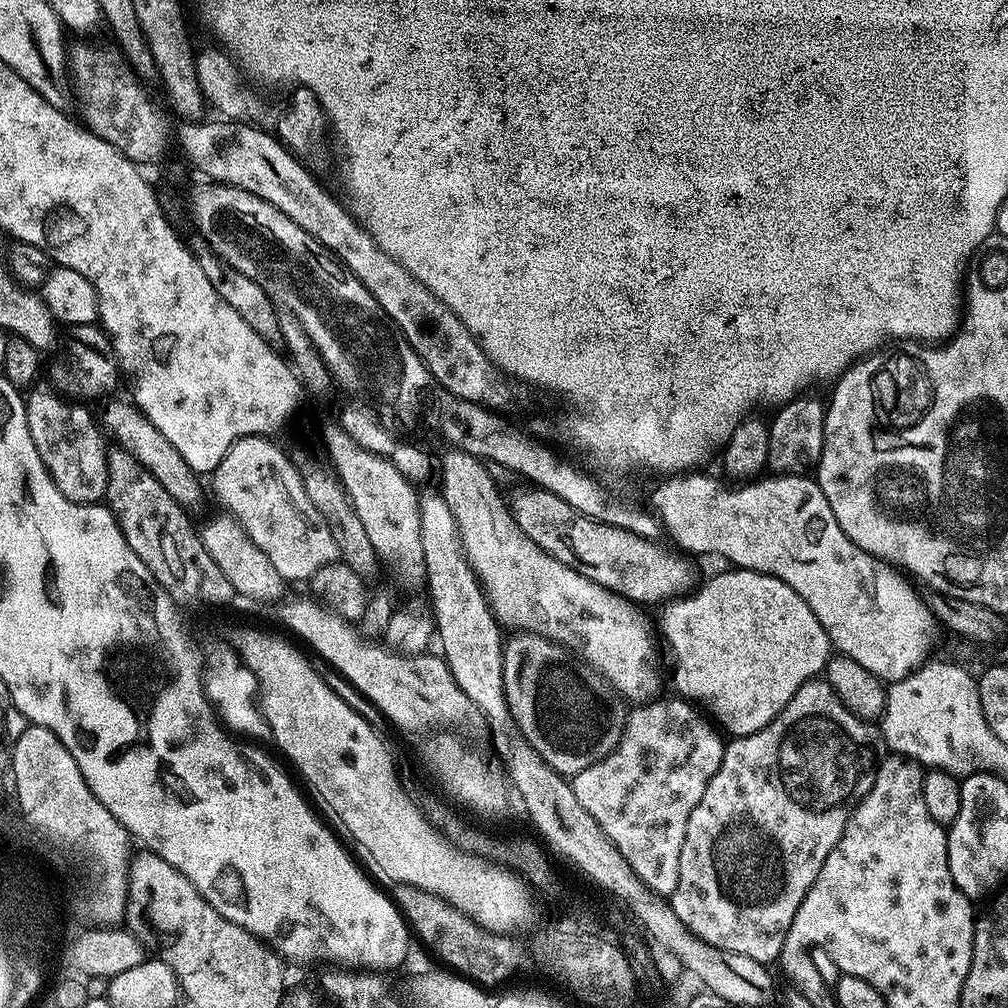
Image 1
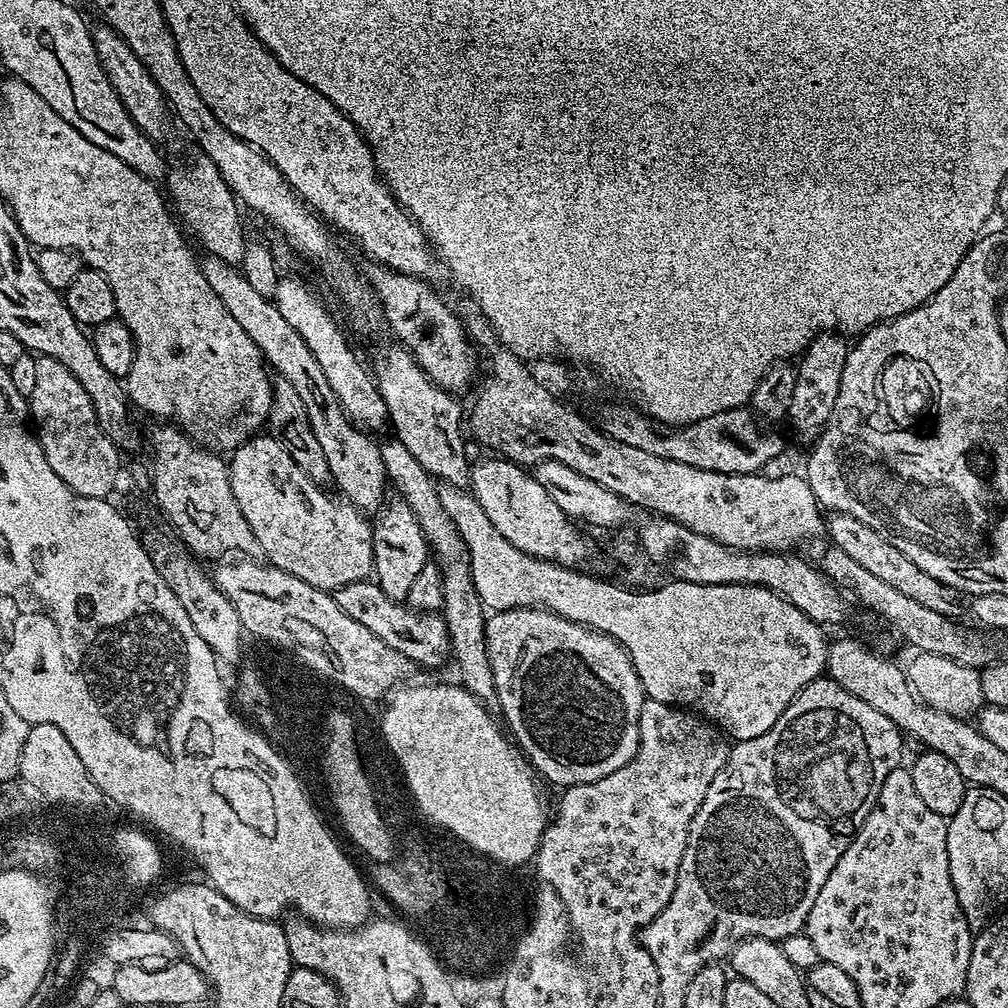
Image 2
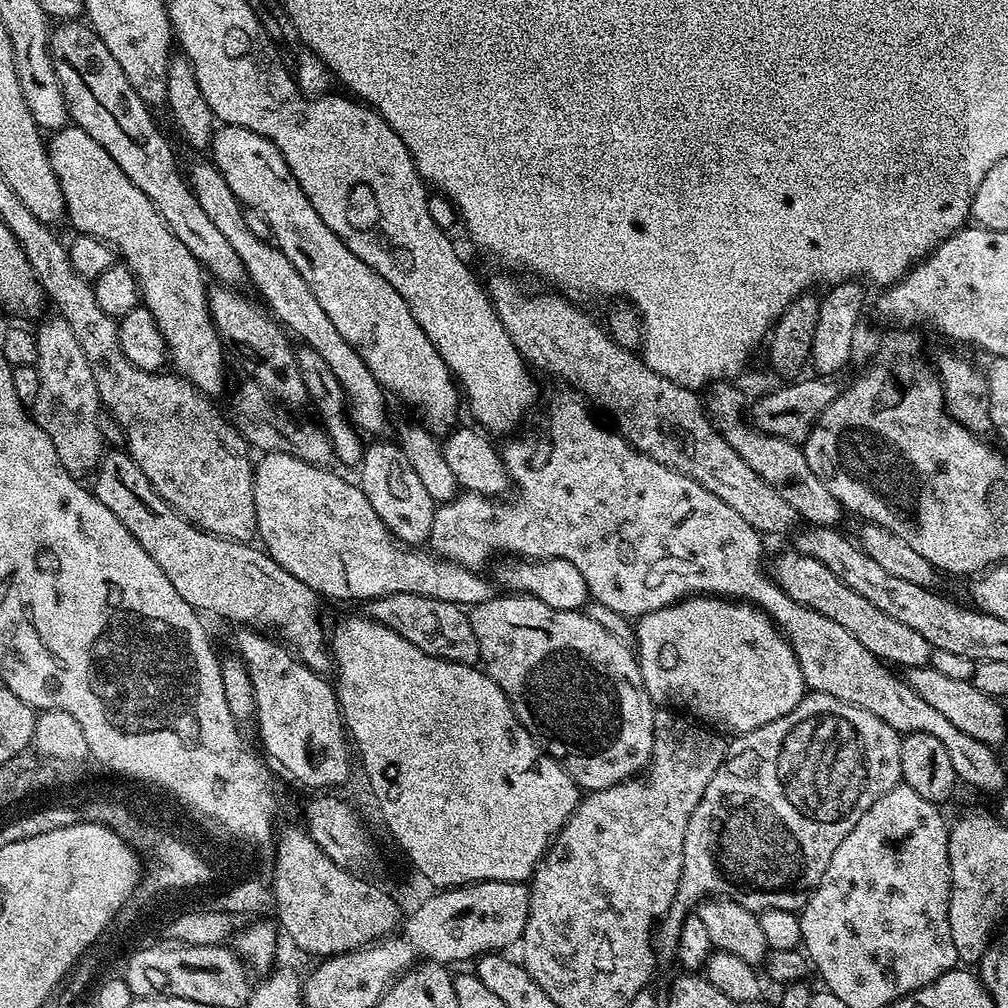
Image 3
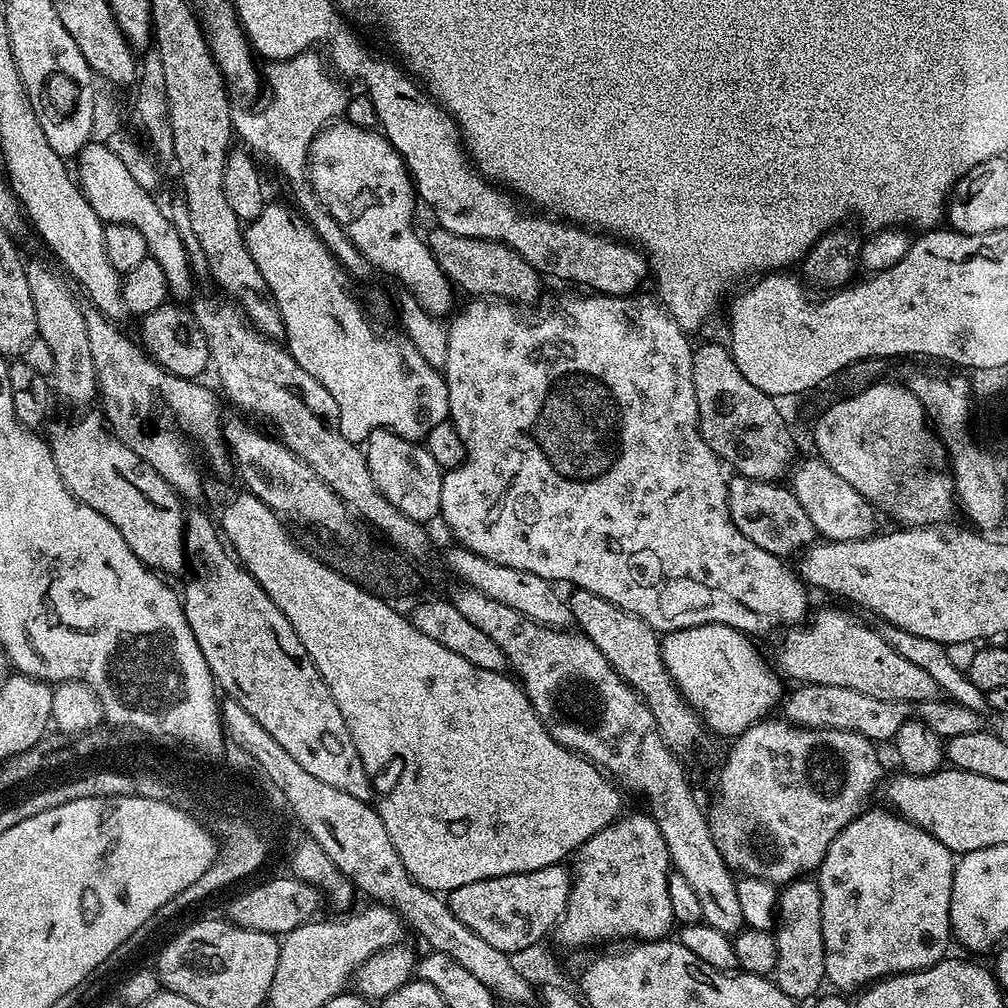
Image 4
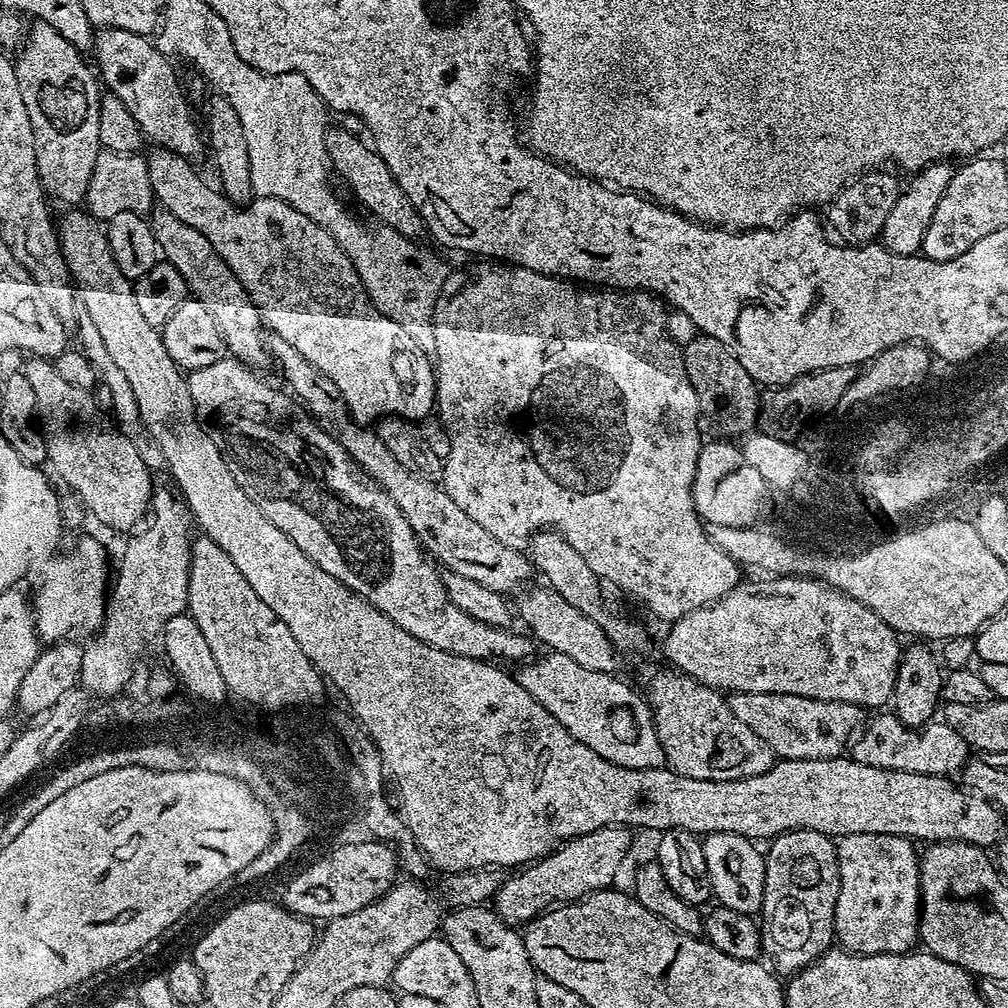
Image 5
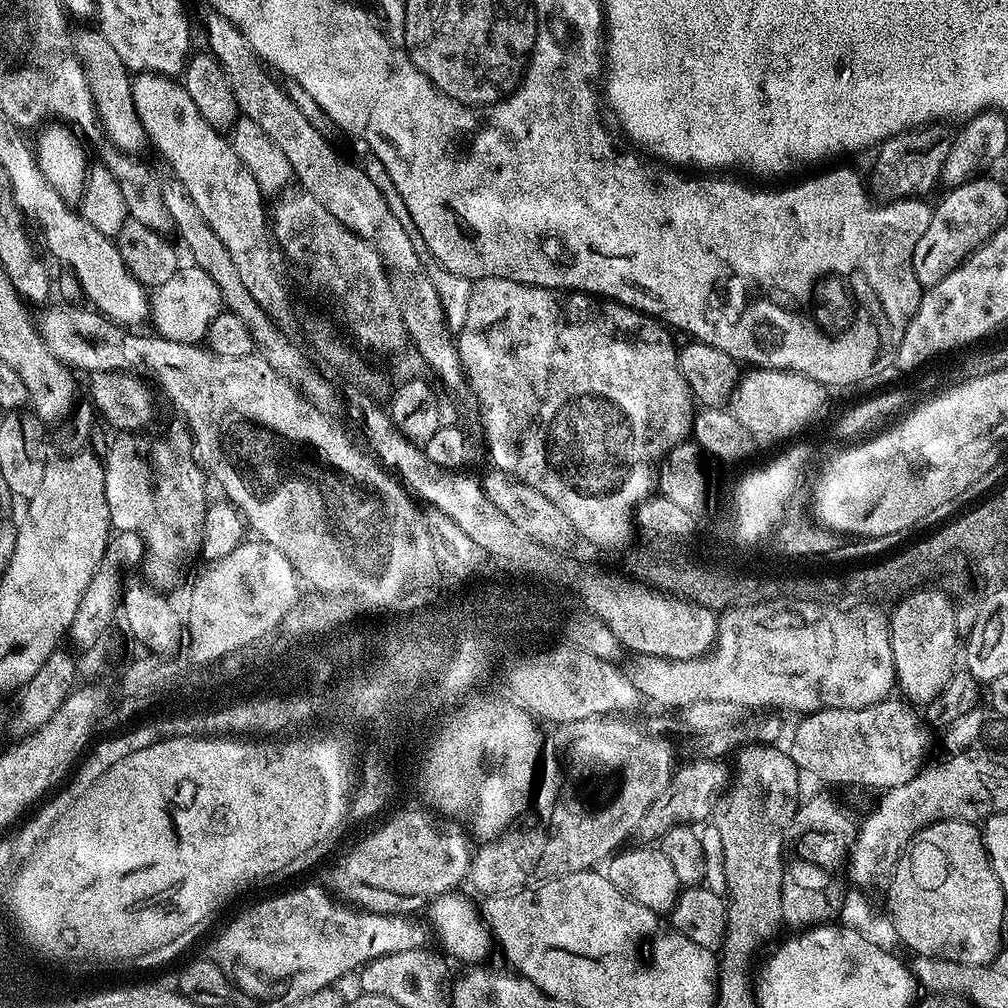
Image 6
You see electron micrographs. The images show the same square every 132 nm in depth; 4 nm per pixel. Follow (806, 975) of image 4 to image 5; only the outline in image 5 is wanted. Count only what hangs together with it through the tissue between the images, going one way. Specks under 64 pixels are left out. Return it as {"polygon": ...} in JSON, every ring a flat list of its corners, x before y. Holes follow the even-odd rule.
{"polygon":[[797,828,794,832,783,832,767,845,764,856,766,882,764,883,764,905,759,910,762,919,762,940,766,952,772,955,771,967,781,977,791,978,815,964,825,952,833,947,836,927,834,910,840,889,840,865,836,859,837,841,825,832]]}

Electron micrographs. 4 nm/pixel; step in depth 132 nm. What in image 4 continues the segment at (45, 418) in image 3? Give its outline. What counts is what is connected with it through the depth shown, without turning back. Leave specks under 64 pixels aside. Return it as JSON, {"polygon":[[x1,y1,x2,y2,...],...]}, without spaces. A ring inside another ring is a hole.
{"polygon":[[31,264,25,267,26,282,30,286,30,298,34,298,34,318,36,319,36,334,39,340,46,342,51,357,54,358,54,370,50,377,50,387,55,399,65,400,68,404,88,404,97,399,96,375,94,362,90,358,90,338,86,334,85,311,76,306,75,300,68,293,68,288,44,264]]}

